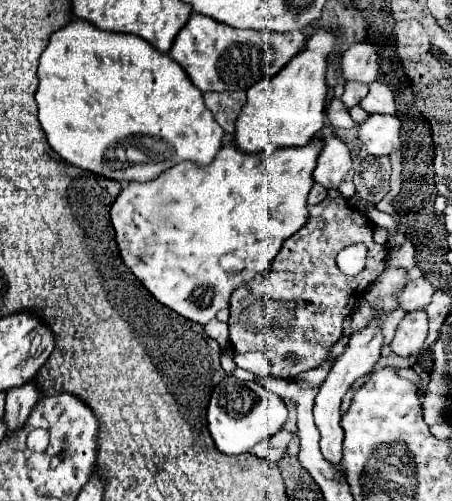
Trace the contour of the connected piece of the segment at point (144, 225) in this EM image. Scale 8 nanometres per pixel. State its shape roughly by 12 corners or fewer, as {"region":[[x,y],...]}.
{"region":[[320,149],[126,183],[122,263],[206,325],[306,223]]}

